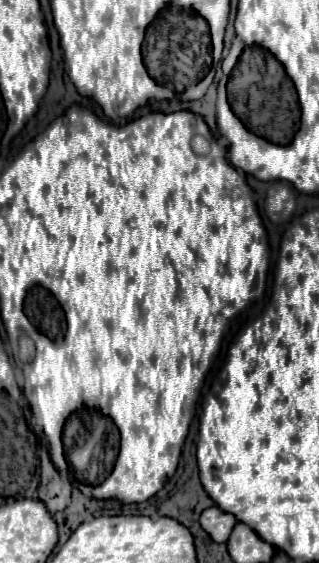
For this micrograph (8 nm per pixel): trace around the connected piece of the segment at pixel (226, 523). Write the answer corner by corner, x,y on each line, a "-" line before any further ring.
210,507
200,515
200,525
208,531
214,543
226,543
236,525
236,517
220,511
218,507

